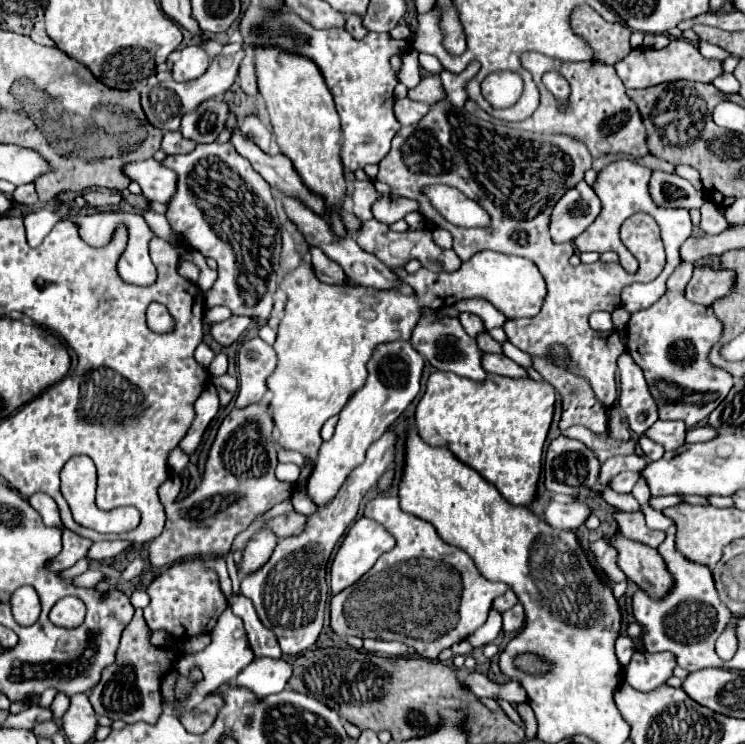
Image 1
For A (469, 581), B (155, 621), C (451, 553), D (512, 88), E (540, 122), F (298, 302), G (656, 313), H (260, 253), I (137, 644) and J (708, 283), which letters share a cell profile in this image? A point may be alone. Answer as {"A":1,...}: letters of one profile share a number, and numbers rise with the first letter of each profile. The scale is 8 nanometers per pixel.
{"A":1,"B":2,"C":1,"D":3,"E":4,"F":5,"G":6,"H":7,"I":8,"J":9}

